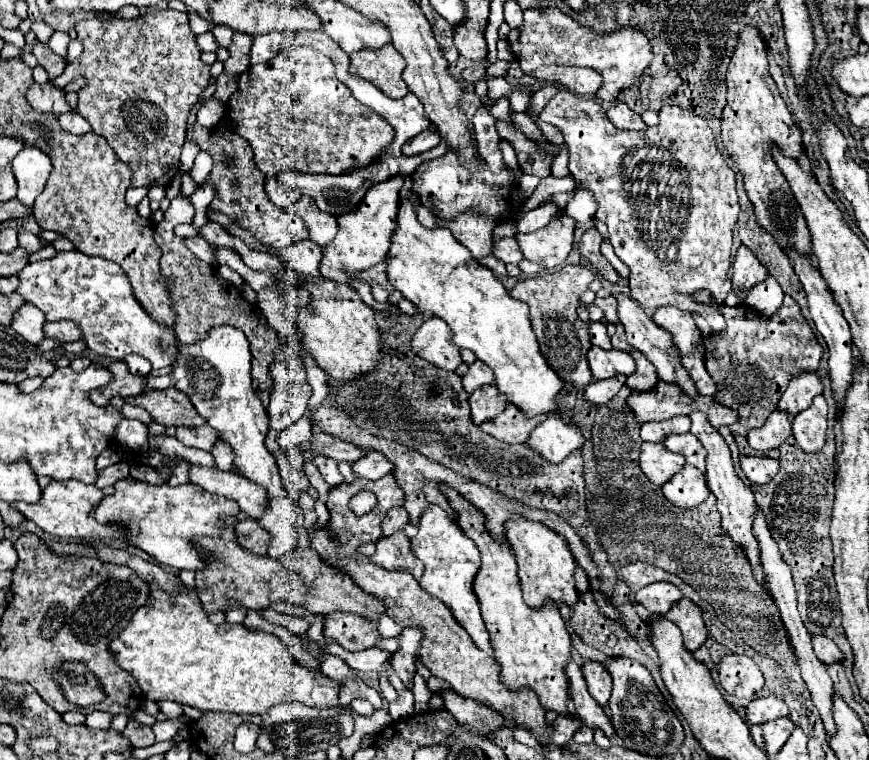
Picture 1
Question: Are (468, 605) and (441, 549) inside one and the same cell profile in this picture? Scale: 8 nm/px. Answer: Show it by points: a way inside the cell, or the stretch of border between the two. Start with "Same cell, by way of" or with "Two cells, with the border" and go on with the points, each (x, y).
Same cell, by way of (443, 582), (447, 561)

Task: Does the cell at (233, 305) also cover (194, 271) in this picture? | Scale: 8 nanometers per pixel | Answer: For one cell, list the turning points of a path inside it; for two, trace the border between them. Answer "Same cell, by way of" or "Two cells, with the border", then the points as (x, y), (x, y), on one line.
Same cell, by way of (209, 296)

